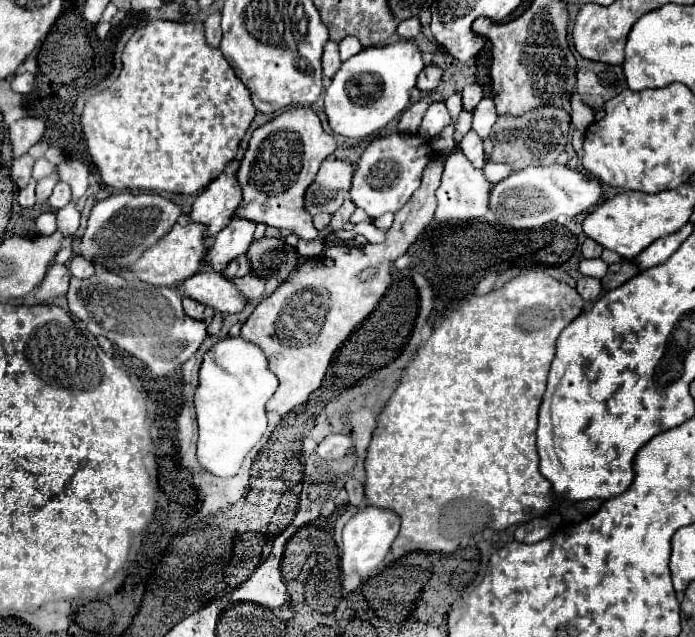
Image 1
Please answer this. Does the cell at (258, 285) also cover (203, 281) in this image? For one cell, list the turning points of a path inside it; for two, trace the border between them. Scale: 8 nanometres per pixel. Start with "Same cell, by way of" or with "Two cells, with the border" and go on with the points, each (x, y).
Two cells, with the border (232, 281), (234, 283), (234, 286), (236, 286), (236, 288), (240, 291), (240, 294), (245, 298), (245, 301), (247, 303)

